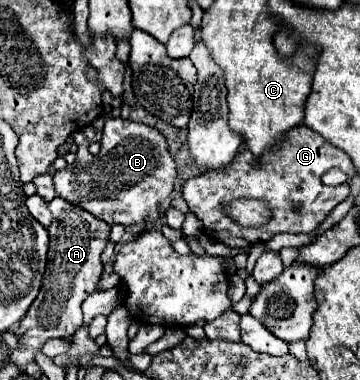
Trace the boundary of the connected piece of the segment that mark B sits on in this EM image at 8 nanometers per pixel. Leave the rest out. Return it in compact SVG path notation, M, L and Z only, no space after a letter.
M105 112L103 132L113 136L105 136L105 142L101 140L101 152L97 156L89 154L87 146L81 146L77 150L77 160L65 170L59 170L53 174L57 196L87 210L95 218L101 218L109 226L113 224L133 226L137 222L157 222L161 218L161 202L173 194L173 186L177 180L177 164L169 152L167 138L159 130L147 124L113 118L109 112Z

